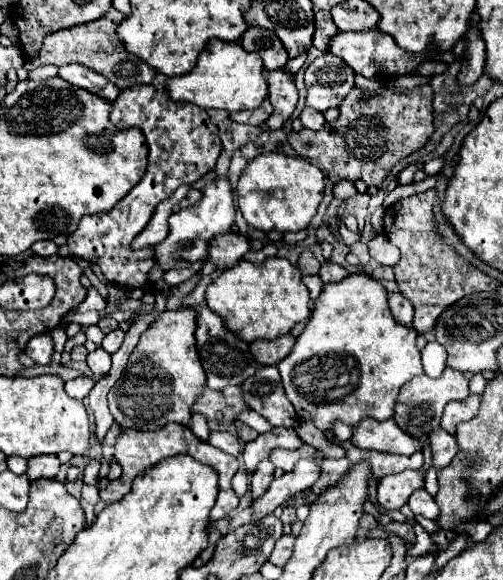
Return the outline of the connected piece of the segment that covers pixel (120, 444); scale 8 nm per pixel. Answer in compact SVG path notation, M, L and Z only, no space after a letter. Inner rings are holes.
M167 423L165 427L157 429L157 431L129 431L129 429L121 429L121 433L117 435L117 443L115 443L115 459L119 461L119 465L123 467L123 473L119 479L111 481L105 489L99 489L99 499L105 501L107 505L117 503L123 499L123 495L129 493L133 479L139 475L139 471L145 471L149 467L153 467L155 463L159 463L161 459L173 457L173 455L191 455L195 461L205 463L205 465L213 465L217 477L219 477L219 495L215 501L215 507L211 509L209 521L219 521L223 517L227 517L237 505L239 505L239 497L235 495L235 491L231 489L231 477L237 473L237 465L239 461L227 453L223 453L221 449L211 447L205 441L199 441L189 427L179 425L179 423Z

